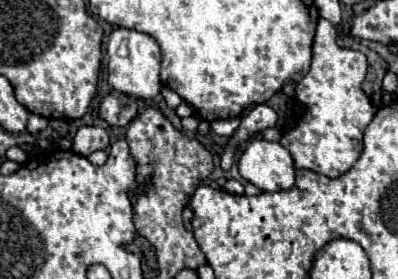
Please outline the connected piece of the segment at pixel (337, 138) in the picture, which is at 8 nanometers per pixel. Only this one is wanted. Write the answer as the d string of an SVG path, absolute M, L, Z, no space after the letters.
M320 18L314 38L314 58L308 74L296 86L296 96L304 106L296 126L282 134L280 144L290 150L296 168L308 168L328 178L346 174L362 154L362 134L376 114L376 106L362 92L360 84L366 76L366 56L336 44L338 28Z

